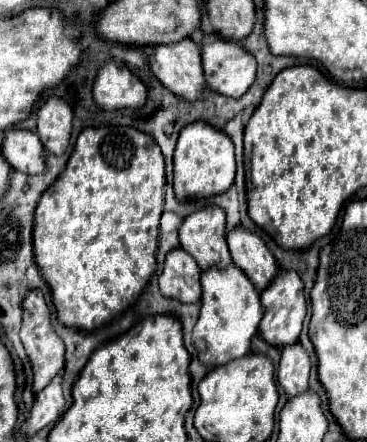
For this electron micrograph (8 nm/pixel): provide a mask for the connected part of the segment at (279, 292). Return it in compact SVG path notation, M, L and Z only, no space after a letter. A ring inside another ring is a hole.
M282 270L274 280L262 290L262 306L264 306L264 318L260 320L260 336L274 346L286 346L294 344L300 336L302 322L306 316L306 300L304 300L304 284L300 276L294 270Z

